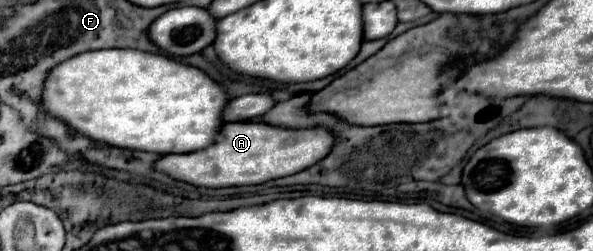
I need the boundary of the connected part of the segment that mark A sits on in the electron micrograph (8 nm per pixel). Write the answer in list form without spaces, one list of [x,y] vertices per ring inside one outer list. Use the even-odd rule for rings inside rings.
[[[242,121],[222,125],[216,141],[200,151],[184,155],[162,155],[154,169],[166,173],[176,181],[196,187],[232,187],[232,185],[260,185],[270,179],[294,175],[320,161],[332,149],[334,139],[326,129],[280,129],[266,123]]]

